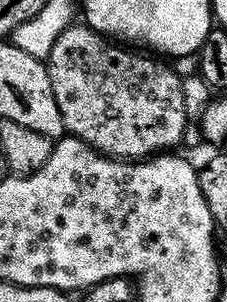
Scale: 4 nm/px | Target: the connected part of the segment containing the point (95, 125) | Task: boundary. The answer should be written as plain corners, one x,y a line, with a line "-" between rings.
72,23
57,35
45,64
64,130
91,145
98,153
118,157
120,161
141,161
145,157
174,150
175,144
182,142
188,122
185,96
182,94
184,78
175,74
166,60
124,47
85,23

